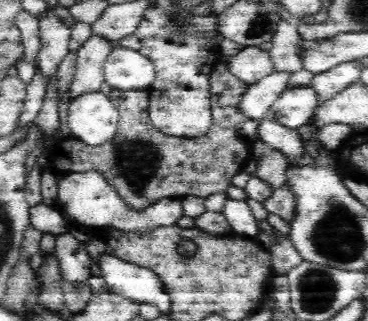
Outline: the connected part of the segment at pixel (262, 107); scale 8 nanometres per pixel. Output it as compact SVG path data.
M272 71L257 83L250 85L241 99L239 110L253 119L262 120L279 95L287 89L291 74L289 71Z

